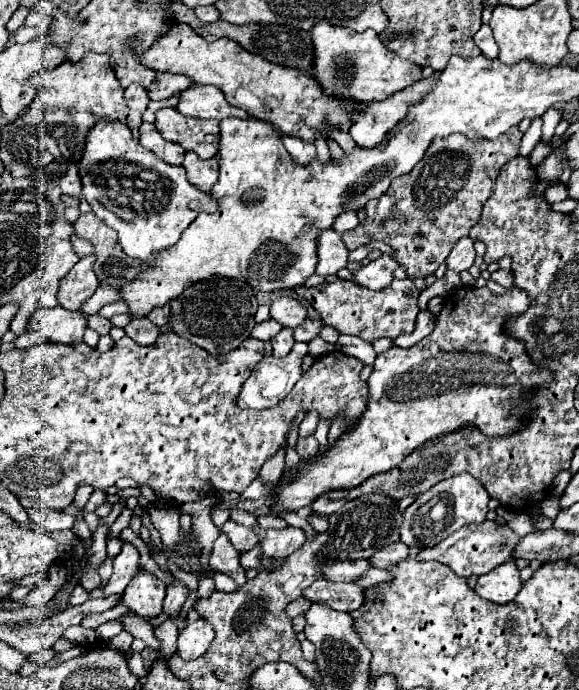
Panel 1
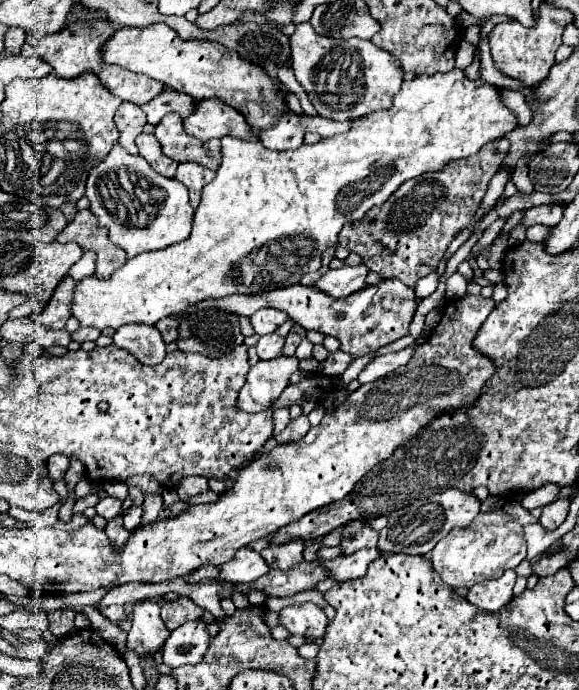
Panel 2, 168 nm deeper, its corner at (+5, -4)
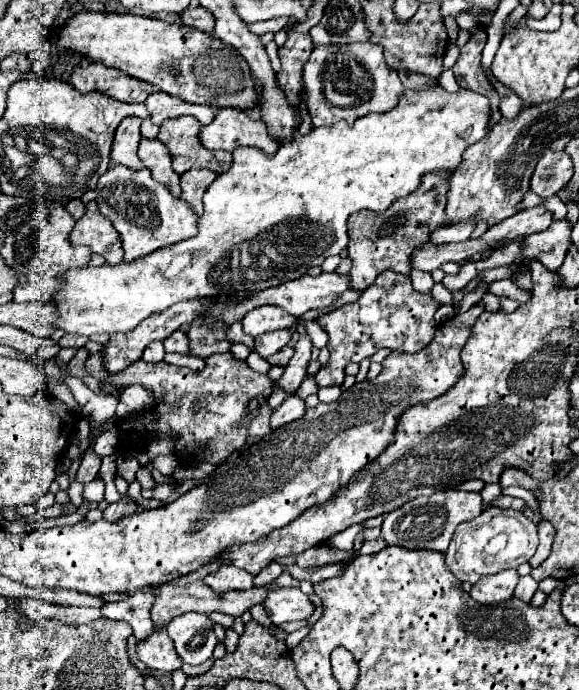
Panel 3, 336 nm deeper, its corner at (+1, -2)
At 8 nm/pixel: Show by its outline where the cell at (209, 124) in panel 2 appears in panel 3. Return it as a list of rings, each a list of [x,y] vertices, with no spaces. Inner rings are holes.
[[[220,108],[214,122],[202,126],[200,138],[208,150],[232,152],[238,146],[254,146],[272,156],[280,148],[262,120],[254,120],[250,114],[234,108]]]

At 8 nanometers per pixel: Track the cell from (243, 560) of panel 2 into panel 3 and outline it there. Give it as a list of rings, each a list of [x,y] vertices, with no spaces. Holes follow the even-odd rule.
[[[222,564],[216,572],[212,572],[204,578],[204,582],[218,596],[222,596],[230,590],[248,590],[252,586],[252,580],[254,580],[254,574],[246,574],[244,570],[228,566],[228,564]]]

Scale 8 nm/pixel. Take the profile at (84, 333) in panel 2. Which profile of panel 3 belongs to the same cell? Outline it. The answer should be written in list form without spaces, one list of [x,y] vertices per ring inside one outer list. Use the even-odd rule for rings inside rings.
[[[64,334],[64,338],[60,338],[58,346],[60,346],[60,348],[66,348],[66,346],[82,348],[86,342],[88,342],[88,338],[82,338],[82,336],[76,336],[76,334]]]

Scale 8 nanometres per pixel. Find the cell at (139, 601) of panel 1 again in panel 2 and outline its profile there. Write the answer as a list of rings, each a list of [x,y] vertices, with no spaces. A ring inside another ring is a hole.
[[[154,600],[136,602],[132,612],[132,628],[128,632],[128,648],[138,656],[144,656],[146,652],[156,652],[168,636],[170,632],[160,618],[160,604]]]

